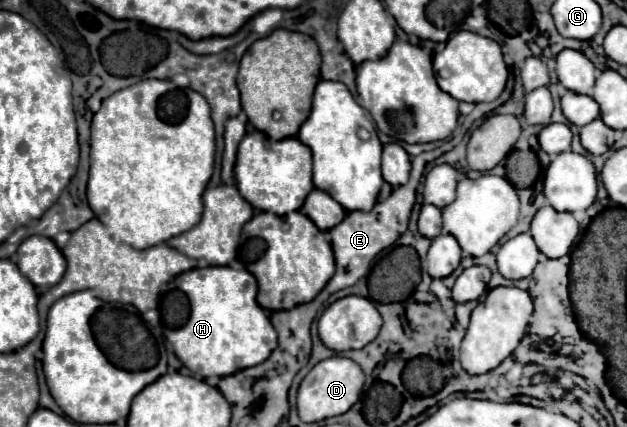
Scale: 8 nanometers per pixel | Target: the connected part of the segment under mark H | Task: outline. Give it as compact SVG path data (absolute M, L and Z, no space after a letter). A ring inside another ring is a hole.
M230 266L194 268L172 282L160 300L164 336L178 360L202 378L222 378L264 362L278 346L276 330L256 302L256 278Z

